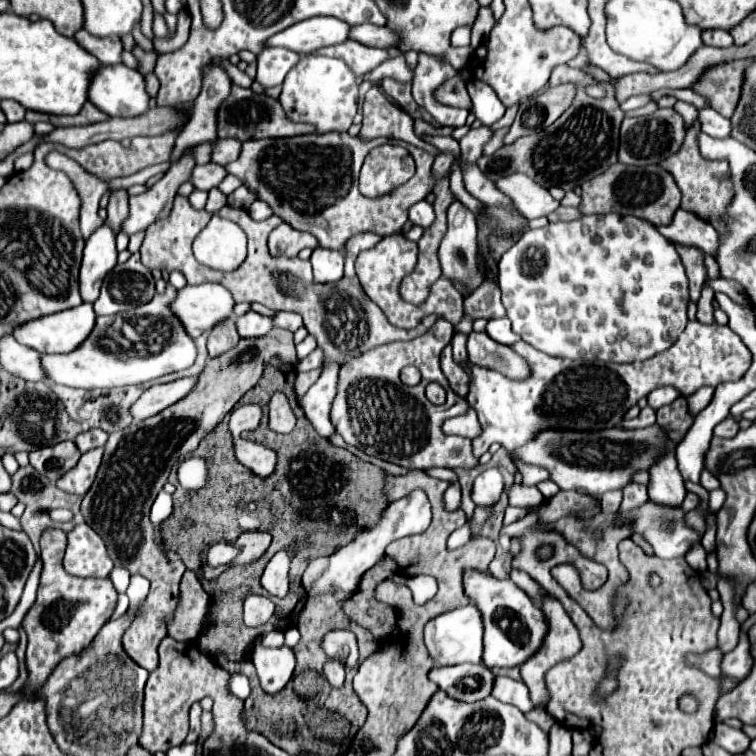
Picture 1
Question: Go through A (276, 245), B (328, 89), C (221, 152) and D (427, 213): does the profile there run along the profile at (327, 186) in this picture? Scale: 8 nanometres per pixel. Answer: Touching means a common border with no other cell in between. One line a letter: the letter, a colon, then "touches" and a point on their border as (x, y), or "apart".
A: touches (302, 231)
B: touches (330, 132)
C: touches (238, 156)
D: touches (411, 206)

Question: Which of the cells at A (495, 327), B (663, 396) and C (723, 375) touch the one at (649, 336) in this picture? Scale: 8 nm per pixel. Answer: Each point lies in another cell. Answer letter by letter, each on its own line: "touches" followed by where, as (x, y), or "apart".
A: touches (511, 328)
B: apart
C: touches (603, 360)

